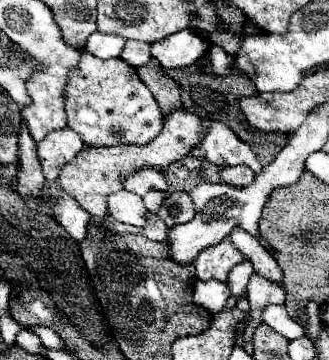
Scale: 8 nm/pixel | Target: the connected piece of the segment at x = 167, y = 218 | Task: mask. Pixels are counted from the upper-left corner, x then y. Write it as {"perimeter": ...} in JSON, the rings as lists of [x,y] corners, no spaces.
{"perimeter":[[[171,193],[165,197],[163,207],[157,213],[167,227],[179,225],[179,223],[189,223],[195,215],[195,205],[193,199],[187,193]]]}

